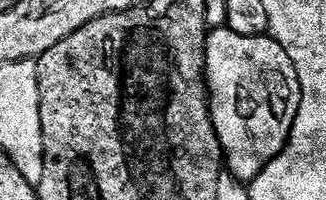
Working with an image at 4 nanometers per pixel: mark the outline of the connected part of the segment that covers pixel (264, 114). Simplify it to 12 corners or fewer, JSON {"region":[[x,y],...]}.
{"region":[[208,33],[207,93],[226,169],[250,184],[301,108],[270,36]]}

